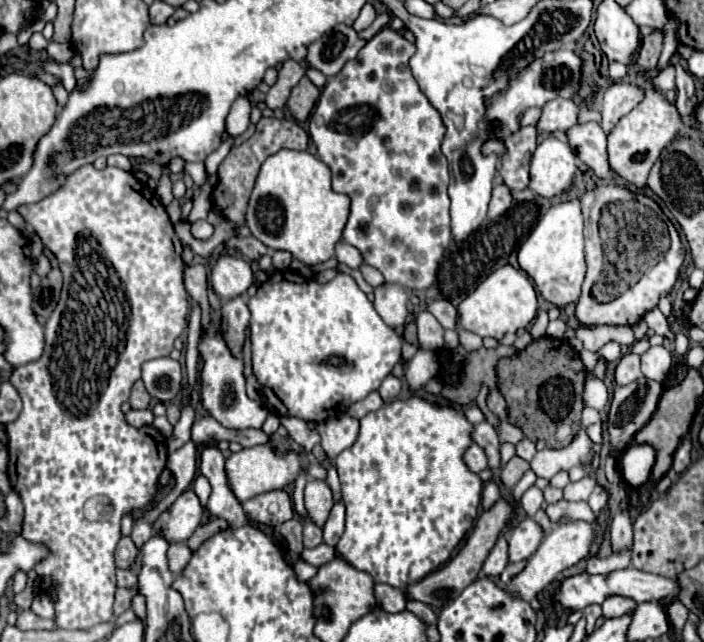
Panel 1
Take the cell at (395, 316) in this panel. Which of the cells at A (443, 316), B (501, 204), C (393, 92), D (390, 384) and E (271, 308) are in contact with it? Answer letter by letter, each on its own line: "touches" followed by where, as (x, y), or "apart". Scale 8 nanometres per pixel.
A: apart
B: apart
C: touches (399, 285)
D: apart
E: touches (382, 319)

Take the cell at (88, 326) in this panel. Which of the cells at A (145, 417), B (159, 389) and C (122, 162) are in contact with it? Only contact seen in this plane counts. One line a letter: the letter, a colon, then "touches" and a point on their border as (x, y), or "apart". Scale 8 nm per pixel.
A: touches (134, 425)
B: touches (151, 359)
C: touches (118, 167)

